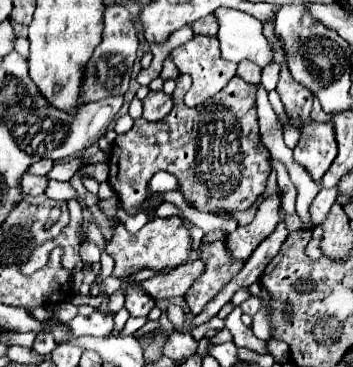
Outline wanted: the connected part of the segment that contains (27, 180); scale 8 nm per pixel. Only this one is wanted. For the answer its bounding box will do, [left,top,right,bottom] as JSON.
[22,173,48,195]

